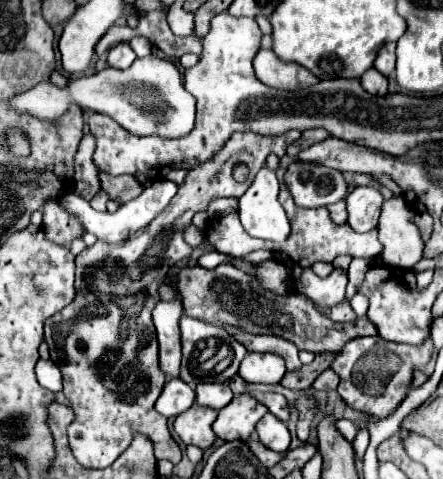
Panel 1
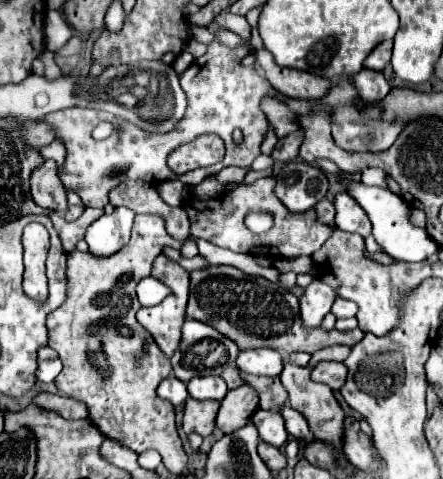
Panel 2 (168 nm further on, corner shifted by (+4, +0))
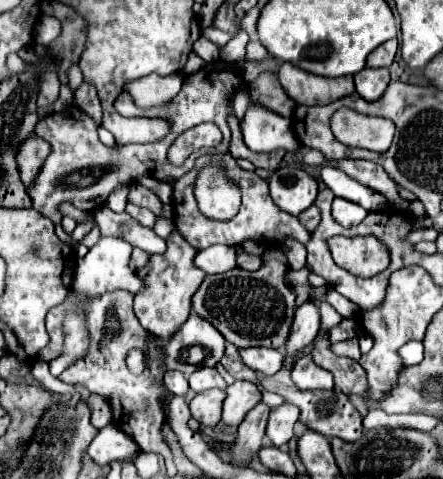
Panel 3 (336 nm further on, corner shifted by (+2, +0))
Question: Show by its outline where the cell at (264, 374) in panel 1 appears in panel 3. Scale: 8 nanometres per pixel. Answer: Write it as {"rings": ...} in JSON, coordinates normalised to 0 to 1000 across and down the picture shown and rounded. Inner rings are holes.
{"rings":[[[553,727],[540,731],[549,756],[571,768],[571,772],[589,772],[598,781],[621,781],[639,768],[639,739],[630,731],[607,731],[607,727]]]}

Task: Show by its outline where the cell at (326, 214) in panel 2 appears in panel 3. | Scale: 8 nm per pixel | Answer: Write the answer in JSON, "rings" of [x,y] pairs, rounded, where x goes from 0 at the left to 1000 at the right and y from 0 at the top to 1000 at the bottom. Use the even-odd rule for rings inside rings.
{"rings":[[[702,430],[698,438],[688,438],[688,443],[675,447],[675,459],[679,459],[679,468],[684,468],[698,484],[707,484],[707,480],[716,476],[720,459],[725,459],[725,451],[720,451],[720,434],[716,434],[716,430]]]}

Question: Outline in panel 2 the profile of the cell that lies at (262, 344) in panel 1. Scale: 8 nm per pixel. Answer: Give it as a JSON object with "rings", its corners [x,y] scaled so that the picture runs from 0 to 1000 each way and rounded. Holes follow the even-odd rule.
{"rings":[[[652,743],[639,747],[639,777],[634,777],[634,797],[639,806],[648,810],[652,818],[652,839],[666,856],[675,856],[693,881],[698,881],[698,898],[702,906],[711,910],[711,919],[725,919],[725,923],[738,923],[756,948],[770,948],[770,935],[774,935],[774,856],[770,848],[761,843],[756,827],[752,827],[752,814],[738,810],[734,802],[720,802],[720,797],[707,797],[702,793],[702,772],[698,768],[684,768],[684,764],[670,764],[661,756],[652,756]]]}

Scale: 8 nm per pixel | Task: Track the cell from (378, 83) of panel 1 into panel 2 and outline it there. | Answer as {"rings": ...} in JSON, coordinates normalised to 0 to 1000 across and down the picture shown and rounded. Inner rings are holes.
{"rings":[[[819,142],[810,154],[801,154],[797,171],[815,209],[824,213],[856,213],[883,188],[865,154],[851,146],[833,146],[833,142]]]}

